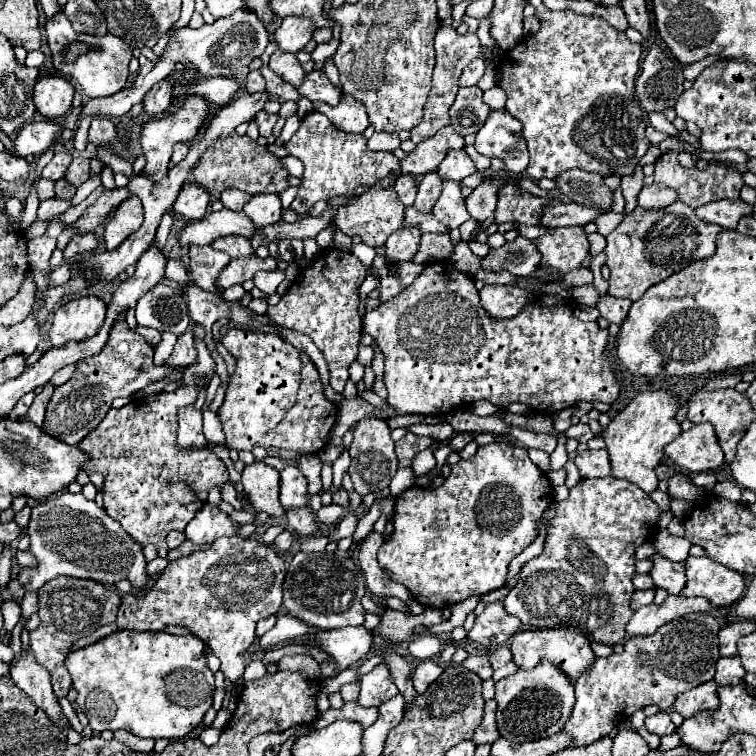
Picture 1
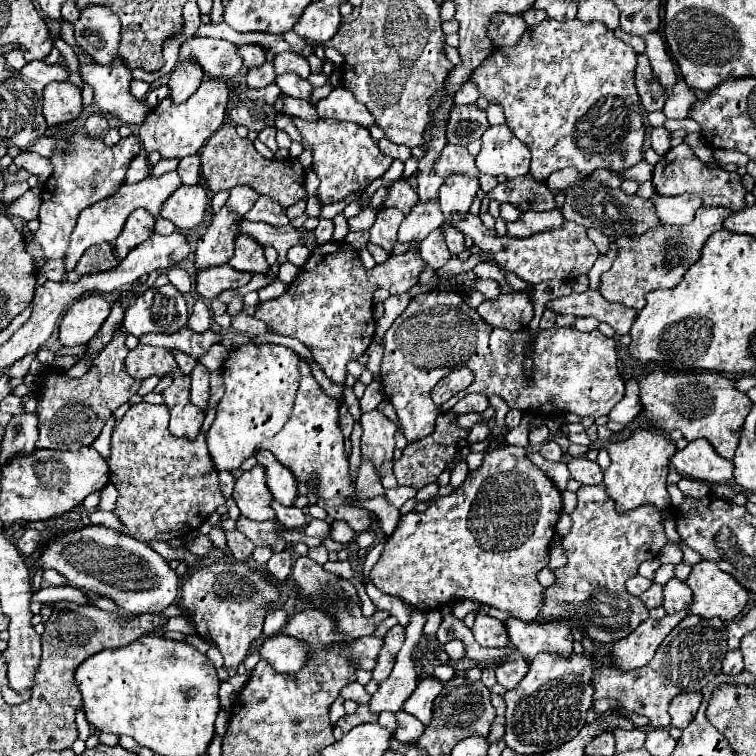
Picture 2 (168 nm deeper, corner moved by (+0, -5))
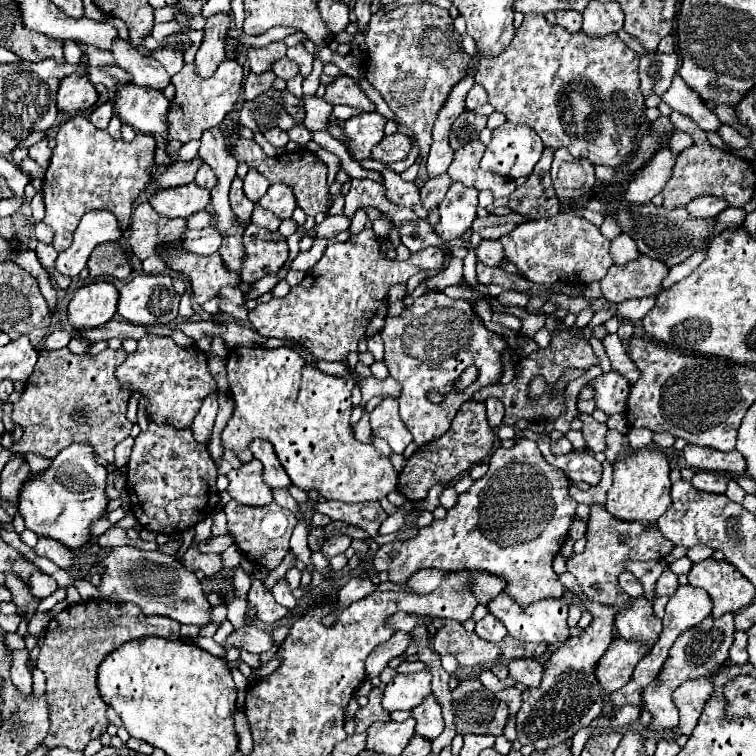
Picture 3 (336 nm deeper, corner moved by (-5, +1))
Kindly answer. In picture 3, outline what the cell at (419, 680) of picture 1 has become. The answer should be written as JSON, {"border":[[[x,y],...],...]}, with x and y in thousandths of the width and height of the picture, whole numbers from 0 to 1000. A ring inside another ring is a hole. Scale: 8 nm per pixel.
{"border":[[[571,919],[566,922],[566,930],[550,935],[550,940],[545,940],[545,948],[553,954],[550,972],[556,972],[566,980],[574,980],[587,964],[587,951],[585,951],[582,933],[577,930],[577,925]]]}

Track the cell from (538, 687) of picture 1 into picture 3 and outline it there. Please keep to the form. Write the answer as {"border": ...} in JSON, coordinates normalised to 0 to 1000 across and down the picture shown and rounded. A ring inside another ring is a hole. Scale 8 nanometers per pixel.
{"border":[[[754,758],[741,761],[741,771],[767,790],[770,800],[783,811],[783,824],[775,829],[775,835],[770,835],[765,843],[751,845],[741,858],[730,864],[730,869],[720,880],[717,906],[693,914],[693,933],[683,946],[685,980],[690,985],[706,985],[709,991],[725,991],[730,988],[730,983],[754,978],[759,975],[759,970],[778,962],[788,948],[794,948],[796,917],[786,896],[786,880],[812,845],[812,819],[817,813],[815,803],[802,803],[796,798],[772,792],[762,766]]]}

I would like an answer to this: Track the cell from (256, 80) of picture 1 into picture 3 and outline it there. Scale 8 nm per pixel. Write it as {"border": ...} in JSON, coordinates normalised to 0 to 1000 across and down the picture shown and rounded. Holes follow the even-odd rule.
{"border":[[[365,54],[365,57],[357,57],[352,62],[344,62],[344,65],[331,65],[328,67],[328,81],[331,81],[331,91],[336,97],[349,97],[349,94],[357,94],[360,83],[365,78],[373,78],[378,73],[378,57],[376,54]]]}

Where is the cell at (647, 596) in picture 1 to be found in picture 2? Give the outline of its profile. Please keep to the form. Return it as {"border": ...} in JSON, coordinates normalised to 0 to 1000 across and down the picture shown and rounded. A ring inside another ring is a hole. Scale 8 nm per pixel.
{"border":[[[864,771],[851,787],[848,787],[848,795],[853,798],[856,806],[864,806],[864,803],[872,803],[877,798],[877,776]]]}

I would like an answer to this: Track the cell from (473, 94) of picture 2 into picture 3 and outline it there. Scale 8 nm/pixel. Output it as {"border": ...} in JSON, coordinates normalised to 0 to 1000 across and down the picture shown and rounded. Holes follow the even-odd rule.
{"border":[[[627,112],[616,126],[616,144],[632,144],[643,136],[643,120],[635,112]]]}

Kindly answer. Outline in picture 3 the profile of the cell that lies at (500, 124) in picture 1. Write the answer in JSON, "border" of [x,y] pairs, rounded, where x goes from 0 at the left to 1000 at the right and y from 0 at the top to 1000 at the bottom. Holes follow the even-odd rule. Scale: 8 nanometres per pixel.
{"border":[[[669,160],[651,173],[651,187],[643,194],[635,218],[640,226],[672,237],[698,234],[712,216],[717,197],[720,192],[714,181],[698,165]]]}

